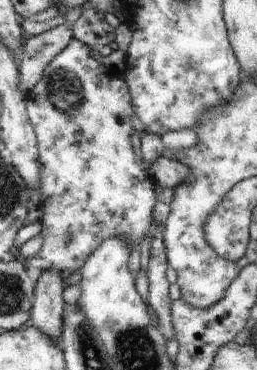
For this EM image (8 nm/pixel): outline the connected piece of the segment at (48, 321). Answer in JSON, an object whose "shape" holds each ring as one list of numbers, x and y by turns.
{"shape":[[51,267,42,271,34,288,33,306,29,323,42,330,42,333,60,341,62,333,63,305,62,281,66,278,58,268]]}

